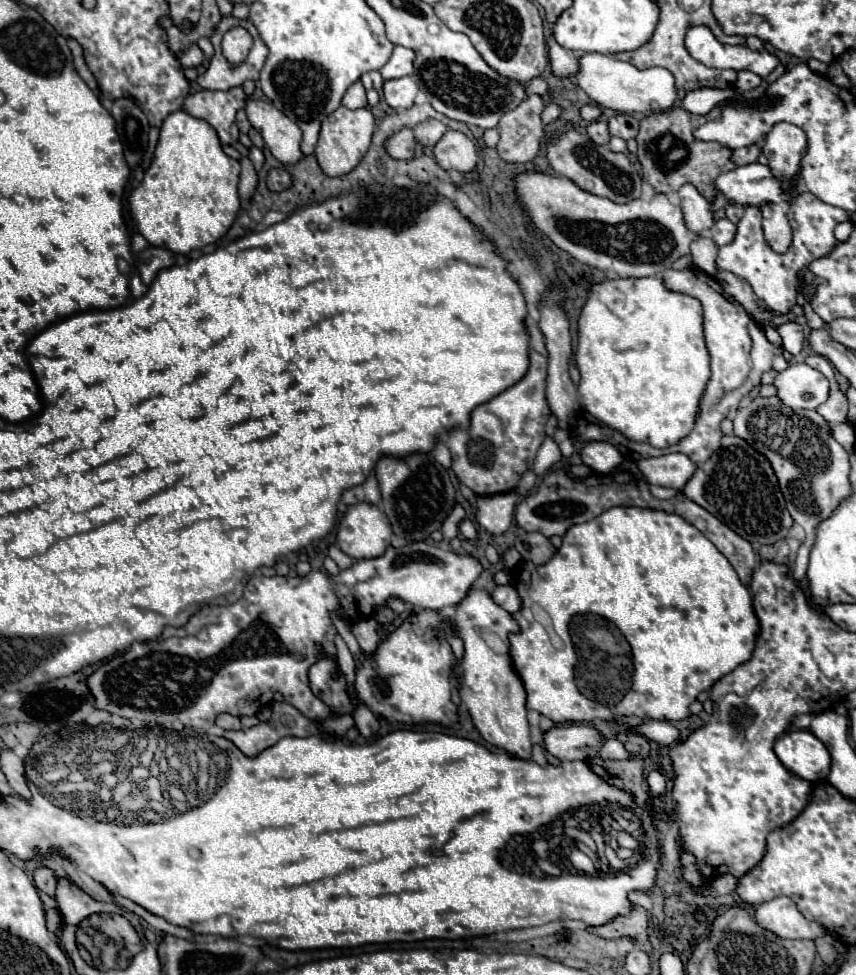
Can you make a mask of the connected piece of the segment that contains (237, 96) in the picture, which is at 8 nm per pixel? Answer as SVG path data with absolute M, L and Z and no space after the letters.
M234 87L228 91L198 91L192 93L184 101L184 111L192 117L208 121L222 145L234 145L238 141L238 127L236 127L236 111L244 107L246 93L242 87Z

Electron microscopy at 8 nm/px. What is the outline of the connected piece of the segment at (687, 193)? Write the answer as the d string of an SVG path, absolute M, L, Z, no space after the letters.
M690 183L682 185L678 191L678 197L682 203L680 207L682 207L682 213L686 219L686 227L690 231L700 233L700 231L712 227L714 217L712 217L710 203L698 193L698 189L694 185L690 185Z

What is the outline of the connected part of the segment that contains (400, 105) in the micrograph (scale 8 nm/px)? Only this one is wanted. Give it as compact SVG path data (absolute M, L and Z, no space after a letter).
M402 77L402 79L392 79L384 83L384 101L392 109L406 109L414 105L414 97L418 93L418 85L414 83L412 77Z

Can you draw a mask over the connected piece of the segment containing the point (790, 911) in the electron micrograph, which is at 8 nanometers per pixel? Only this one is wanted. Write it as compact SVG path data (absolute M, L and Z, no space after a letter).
M776 897L758 905L754 921L780 939L818 939L826 933L818 923L804 919L788 897Z

